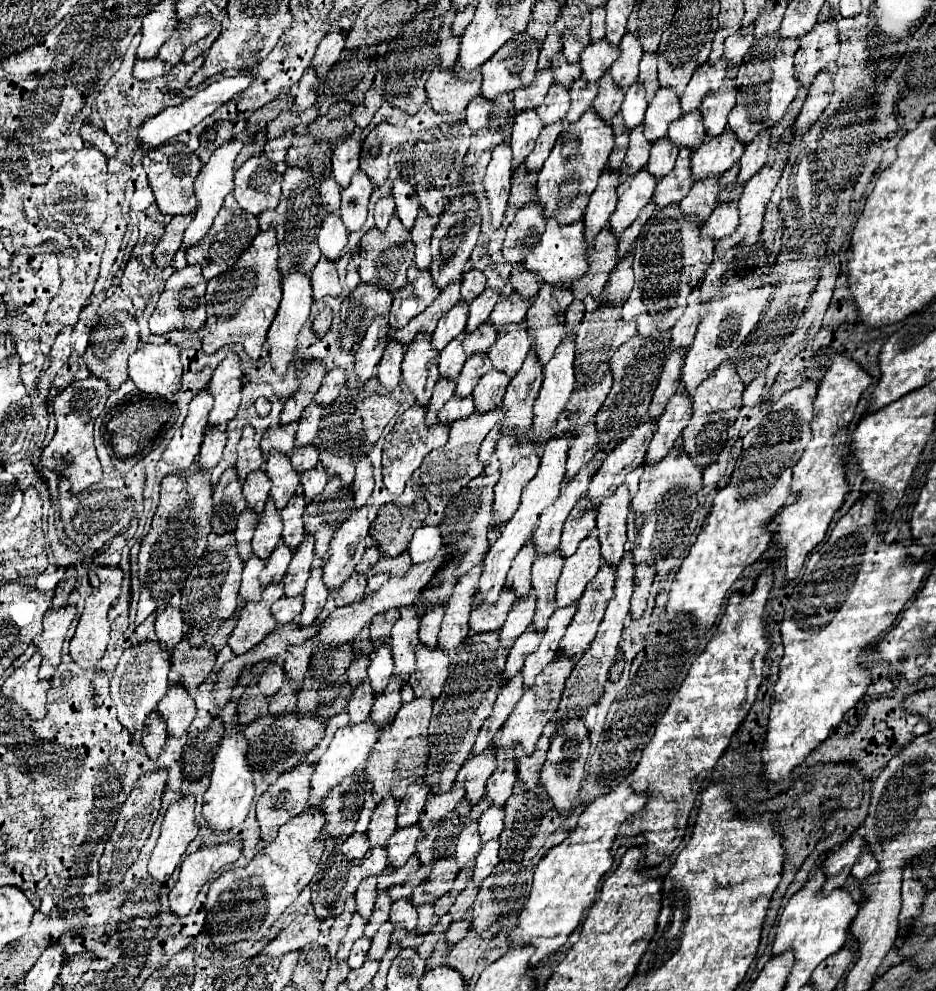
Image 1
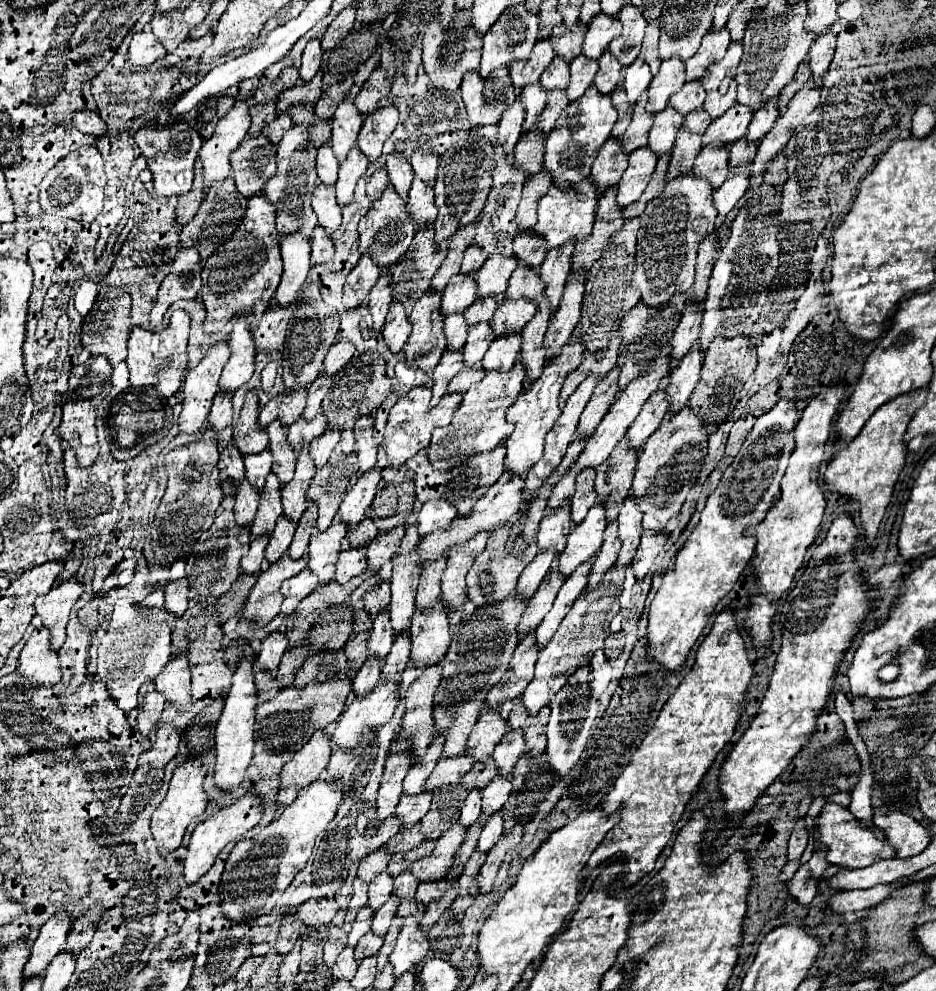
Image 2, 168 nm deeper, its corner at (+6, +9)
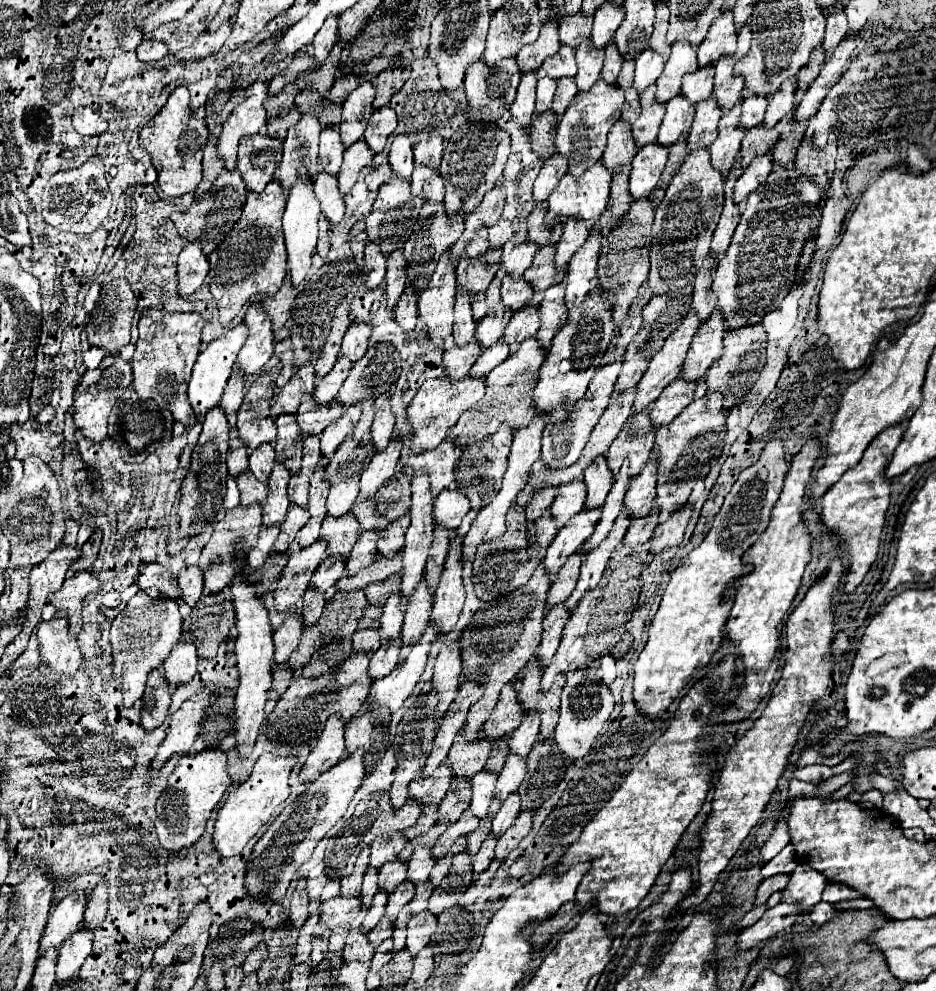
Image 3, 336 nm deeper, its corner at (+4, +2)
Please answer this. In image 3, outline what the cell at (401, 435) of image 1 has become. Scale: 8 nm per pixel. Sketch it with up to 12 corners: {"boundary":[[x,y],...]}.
{"boundary":[[486,378],[426,380],[408,408],[412,450],[436,448]]}

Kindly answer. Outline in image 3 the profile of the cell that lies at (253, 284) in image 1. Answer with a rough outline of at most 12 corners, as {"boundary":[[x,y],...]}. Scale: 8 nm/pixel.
{"boundary":[[278,178],[248,192],[210,254],[208,286],[228,324],[286,276]]}

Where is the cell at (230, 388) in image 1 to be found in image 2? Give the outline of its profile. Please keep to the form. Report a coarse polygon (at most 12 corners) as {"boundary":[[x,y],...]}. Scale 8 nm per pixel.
{"boundary":[[238,321],[228,337],[230,359],[220,391],[234,395],[254,373],[250,325]]}

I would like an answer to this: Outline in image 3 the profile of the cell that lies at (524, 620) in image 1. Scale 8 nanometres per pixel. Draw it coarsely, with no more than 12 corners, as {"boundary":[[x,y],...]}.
{"boundary":[[600,508],[582,510],[560,528],[544,558],[560,570],[592,536]]}

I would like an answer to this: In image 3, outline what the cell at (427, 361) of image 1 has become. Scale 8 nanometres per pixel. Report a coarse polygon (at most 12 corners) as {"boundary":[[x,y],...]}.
{"boundary":[[440,256],[418,298],[430,340],[452,334],[456,266]]}

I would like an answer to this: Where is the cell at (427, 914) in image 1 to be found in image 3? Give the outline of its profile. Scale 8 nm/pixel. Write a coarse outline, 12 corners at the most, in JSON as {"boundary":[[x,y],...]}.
{"boundary":[[452,852],[433,867],[429,881],[438,887],[452,865]]}

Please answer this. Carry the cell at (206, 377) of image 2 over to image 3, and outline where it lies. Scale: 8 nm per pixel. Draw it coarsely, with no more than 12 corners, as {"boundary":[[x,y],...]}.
{"boundary":[[244,322],[198,356],[188,400],[202,420],[214,408],[246,342]]}

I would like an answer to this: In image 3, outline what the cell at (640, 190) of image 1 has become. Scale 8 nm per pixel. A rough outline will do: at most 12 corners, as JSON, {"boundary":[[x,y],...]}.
{"boundary":[[652,142],[632,160],[630,192],[650,196],[668,160]]}

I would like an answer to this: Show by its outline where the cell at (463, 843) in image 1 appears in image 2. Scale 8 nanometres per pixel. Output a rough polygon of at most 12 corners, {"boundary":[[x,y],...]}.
{"boundary":[[480,791],[468,793],[460,823],[470,827],[480,819]]}

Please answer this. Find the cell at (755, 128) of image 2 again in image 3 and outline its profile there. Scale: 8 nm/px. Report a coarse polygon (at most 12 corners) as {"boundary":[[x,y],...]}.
{"boundary":[[788,78],[770,96],[762,126],[774,128],[794,110],[798,80]]}

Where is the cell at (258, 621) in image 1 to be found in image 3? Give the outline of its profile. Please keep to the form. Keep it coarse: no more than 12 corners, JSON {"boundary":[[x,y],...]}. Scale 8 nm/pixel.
{"boundary":[[328,542],[290,556],[274,592],[276,608],[286,612],[310,584],[312,572],[328,556]]}

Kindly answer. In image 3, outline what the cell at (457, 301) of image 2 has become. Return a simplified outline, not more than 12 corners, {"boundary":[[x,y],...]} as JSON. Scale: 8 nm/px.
{"boundary":[[502,246],[458,262],[458,288],[486,292],[500,268]]}

